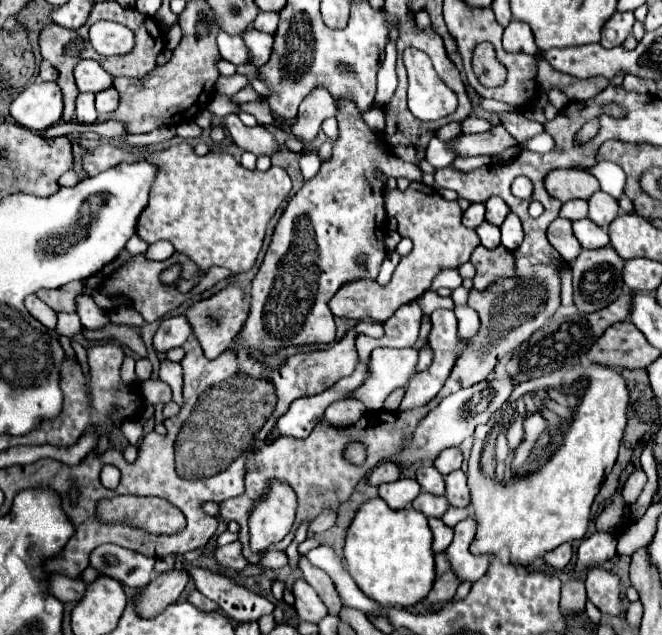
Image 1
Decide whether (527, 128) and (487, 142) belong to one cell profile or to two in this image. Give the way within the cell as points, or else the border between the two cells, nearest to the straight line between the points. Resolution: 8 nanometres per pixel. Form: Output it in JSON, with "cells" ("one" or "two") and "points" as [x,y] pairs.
{"cells":"two","points":[[500,123],[502,123],[502,125],[507,129],[507,132],[511,133],[511,136],[514,136],[517,139],[518,144]]}

